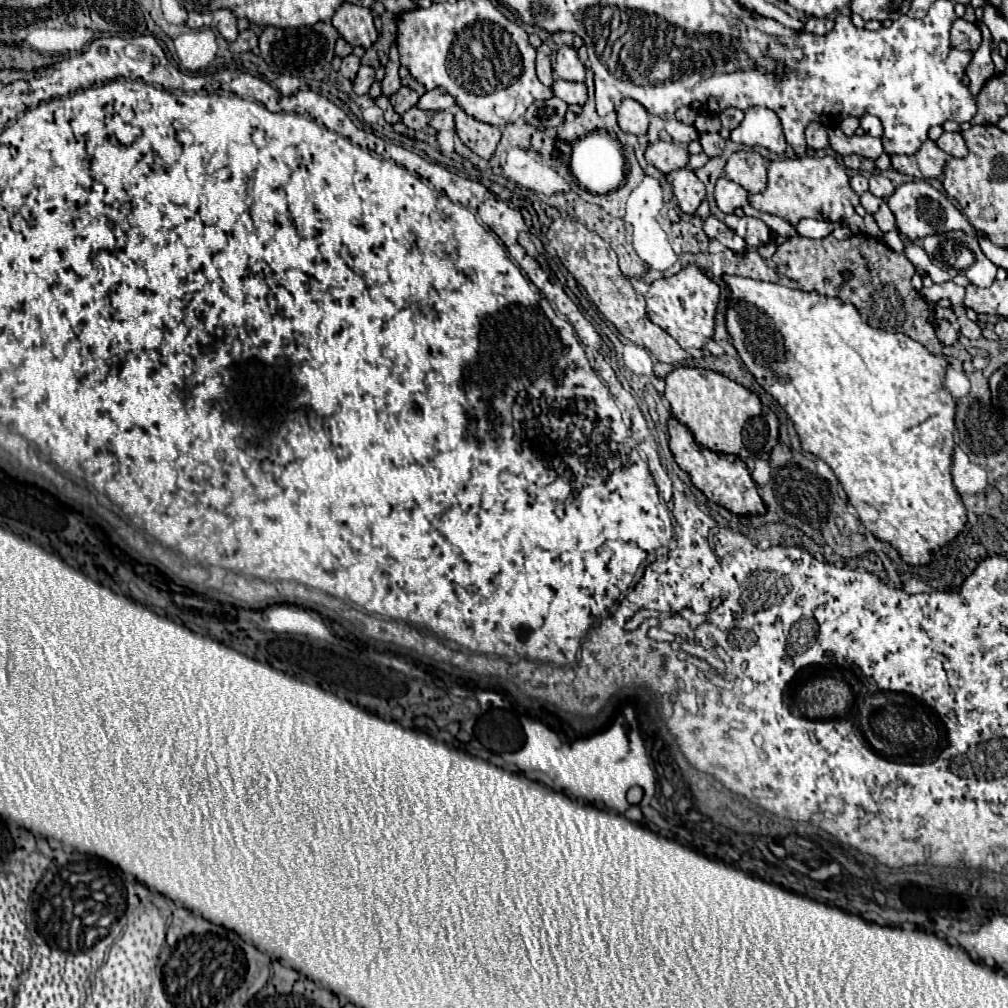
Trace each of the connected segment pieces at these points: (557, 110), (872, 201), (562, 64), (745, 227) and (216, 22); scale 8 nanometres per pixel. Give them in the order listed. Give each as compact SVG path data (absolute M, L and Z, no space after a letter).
M553 96L551 100L537 100L535 104L531 104L525 112L525 122L541 130L557 128L565 120L565 112L567 104Z
M865 192L865 194L861 196L861 206L865 208L867 214L873 214L873 212L879 208L881 202L883 202L883 200L881 200L881 198L875 198L871 192Z
M569 46L559 48L553 72L557 78L569 80L569 82L583 82L585 80L585 66L581 64L577 50L569 48Z
M733 214L733 216L725 216L725 224L753 248L759 248L759 246L763 246L763 244L773 240L771 230L757 218L735 216Z
M215 10L203 16L205 18L205 26L209 28L217 28L217 32L227 40L233 42L237 38L237 18L229 12L229 10Z

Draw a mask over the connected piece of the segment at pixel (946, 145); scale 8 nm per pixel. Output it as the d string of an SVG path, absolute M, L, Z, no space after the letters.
M943 132L941 138L937 140L937 146L947 152L949 156L957 156L957 158L965 158L967 156L967 146L965 140L961 138L959 132L951 134L951 132Z

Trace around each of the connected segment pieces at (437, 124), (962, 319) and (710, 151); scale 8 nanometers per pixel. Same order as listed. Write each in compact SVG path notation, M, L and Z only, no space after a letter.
M443 110L443 112L437 112L431 122L429 122L437 132L439 130L453 130L453 114L449 110Z
M961 306L961 308L953 308L953 310L955 310L955 314L957 314L959 330L961 330L961 334L963 334L965 338L969 338L969 340L977 340L977 338L983 336L983 334L981 334L981 328L965 316L965 306Z
M703 134L699 138L701 146L703 146L703 152L709 156L709 158L715 158L715 156L721 156L723 148L725 148L725 140L719 136L719 134Z

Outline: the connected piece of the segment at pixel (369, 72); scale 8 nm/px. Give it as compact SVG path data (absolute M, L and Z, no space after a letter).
M361 66L359 72L357 72L357 76L355 76L355 80L353 80L353 92L357 96L367 94L373 82L375 82L375 70L369 68L369 66Z

